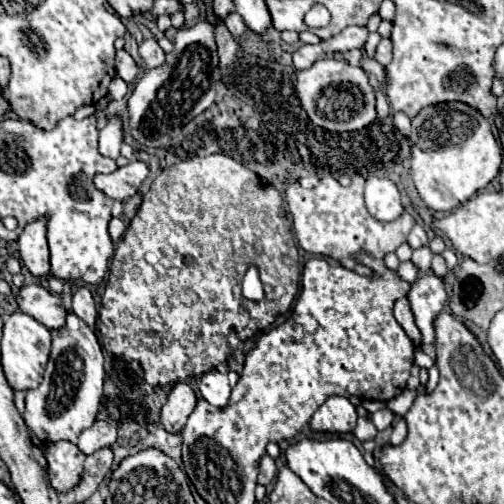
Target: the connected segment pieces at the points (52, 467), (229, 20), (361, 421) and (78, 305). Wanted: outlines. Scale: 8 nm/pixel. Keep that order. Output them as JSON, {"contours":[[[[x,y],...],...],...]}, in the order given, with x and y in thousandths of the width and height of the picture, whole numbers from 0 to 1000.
{"contours":[[[[115,875],[87,891],[95,915],[95,946],[115,978],[139,974],[163,942],[163,919],[171,903],[139,875]]],[[[456,26],[448,38],[444,38],[444,50],[452,54],[452,62],[464,69],[464,77],[476,77],[484,65],[488,65],[488,50],[480,42],[480,34],[472,26]]],[[[710,827],[710,843],[702,851],[702,863],[710,867],[710,875],[726,875],[738,871],[746,863],[746,847],[730,827]]],[[[155,569],[151,573],[151,581],[143,589],[143,613],[163,637],[171,637],[187,653],[190,605],[187,605],[187,593],[183,593],[183,581],[175,577],[175,569]]]]}

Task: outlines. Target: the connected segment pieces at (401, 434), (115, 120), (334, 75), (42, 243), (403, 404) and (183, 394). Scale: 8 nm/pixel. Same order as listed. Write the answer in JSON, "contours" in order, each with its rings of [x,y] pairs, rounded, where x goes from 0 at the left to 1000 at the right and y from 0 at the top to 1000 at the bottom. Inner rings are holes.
{"contours":[[[[794,827],[794,831],[782,839],[782,847],[778,847],[774,879],[778,879],[778,883],[794,883],[794,879],[802,875],[802,867],[806,867],[806,835],[802,835],[802,827]]],[[[234,224],[214,232],[214,248],[198,260],[198,304],[222,315],[238,312],[238,288],[242,288],[246,264],[242,264],[242,232]]],[[[635,117],[615,137],[591,145],[587,185],[611,236],[651,260],[706,260],[746,236],[746,196],[722,137],[698,133],[671,117]],[[659,169],[659,173],[655,173]],[[671,169],[671,173],[667,173]],[[690,169],[690,173],[687,173]]],[[[91,435],[60,442],[36,474],[36,498],[48,530],[75,554],[99,546],[99,502],[91,482]]],[[[802,772],[794,784],[786,784],[782,792],[770,796],[770,808],[774,808],[786,823],[806,823],[806,815],[817,808],[825,784],[829,784],[829,776],[821,776],[821,772]]],[[[349,760],[317,815],[325,851],[337,859],[357,859],[385,808],[389,808],[389,784],[381,768],[369,760]]]]}

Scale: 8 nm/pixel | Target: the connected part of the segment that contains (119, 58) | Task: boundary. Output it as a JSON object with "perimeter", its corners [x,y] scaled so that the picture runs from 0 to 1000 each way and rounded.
{"perimeter":[[[246,97],[230,101],[230,145],[238,157],[246,157],[250,165],[266,165],[270,153],[274,153],[274,129],[270,121],[262,117],[258,105],[250,105]]]}

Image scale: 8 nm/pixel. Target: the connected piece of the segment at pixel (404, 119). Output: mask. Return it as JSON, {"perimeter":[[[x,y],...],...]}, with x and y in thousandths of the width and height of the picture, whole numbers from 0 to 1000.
{"perimeter":[[[786,220],[782,224],[782,248],[794,256],[794,264],[798,268],[813,268],[813,232],[806,228],[806,224],[798,224],[798,220]]]}

